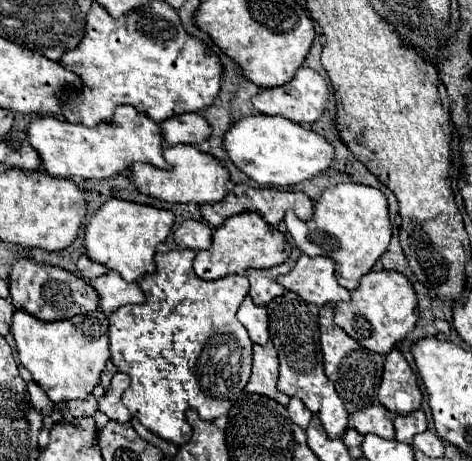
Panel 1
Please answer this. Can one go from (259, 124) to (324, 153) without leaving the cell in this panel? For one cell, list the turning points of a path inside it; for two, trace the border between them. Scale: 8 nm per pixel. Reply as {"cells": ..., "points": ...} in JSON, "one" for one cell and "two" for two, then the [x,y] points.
{"cells":"one","points":[[287,144]]}

